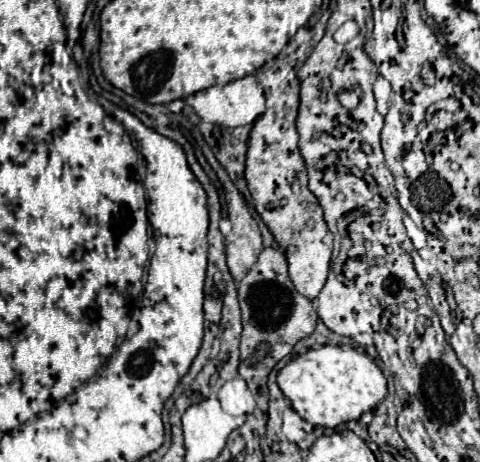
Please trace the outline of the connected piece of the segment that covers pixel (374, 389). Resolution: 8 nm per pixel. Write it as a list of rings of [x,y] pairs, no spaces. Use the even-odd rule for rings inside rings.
[[[320,346],[310,348],[306,354],[290,360],[284,368],[278,370],[278,386],[284,392],[284,396],[290,400],[292,408],[312,426],[324,426],[324,428],[336,428],[338,424],[358,420],[364,412],[374,410],[386,396],[386,378],[382,370],[362,352],[358,352],[354,346]]]

